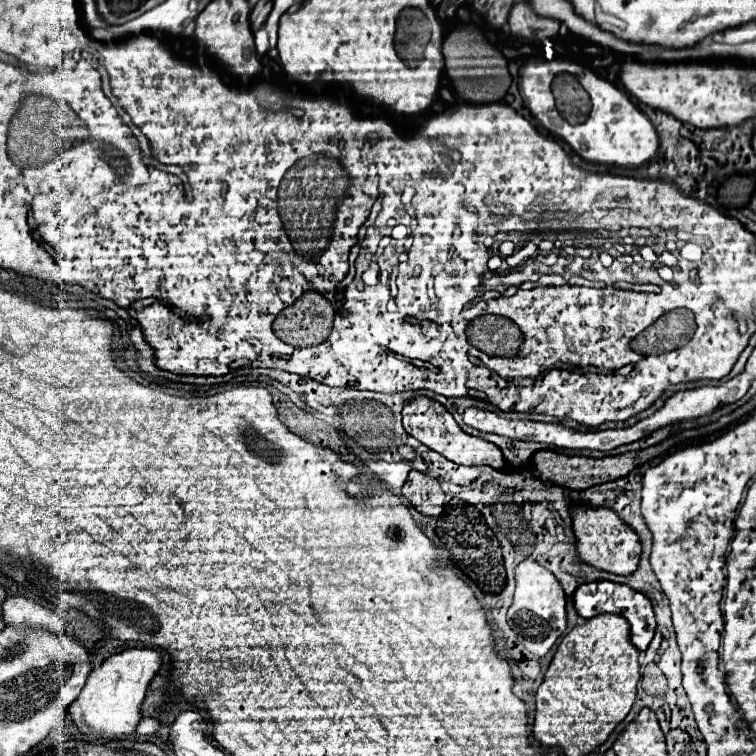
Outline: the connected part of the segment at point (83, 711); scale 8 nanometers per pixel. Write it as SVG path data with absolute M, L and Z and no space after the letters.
M125 649L107 657L99 669L93 669L87 677L79 697L69 705L69 715L83 735L95 735L91 739L125 739L131 735L141 719L141 703L145 691L161 667L161 653L155 649Z

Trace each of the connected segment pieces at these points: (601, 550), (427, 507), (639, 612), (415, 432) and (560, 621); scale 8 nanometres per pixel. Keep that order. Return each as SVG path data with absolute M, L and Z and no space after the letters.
M581 503L581 505L573 505L571 517L573 517L573 533L577 541L577 555L583 563L615 575L631 575L637 571L641 557L641 541L637 533L619 519L617 513L609 511L607 507L589 507Z
M409 471L409 479L403 487L403 495L421 515L439 517L445 509L445 493L439 487L437 479L421 471Z
M593 581L587 585L579 585L579 589L573 593L573 603L575 603L575 611L583 619L591 619L601 613L617 613L617 615L625 617L631 627L631 643L639 651L645 651L649 647L653 633L655 633L655 613L653 613L651 601L643 593L637 593L637 591L629 589L627 585L619 585L619 583L611 583L611 581Z
M413 397L405 407L403 407L403 427L405 431L415 437L417 441L421 441L423 445L427 445L429 449L441 453L443 457L447 457L449 461L457 463L457 465L489 465L493 469L509 469L507 461L501 453L501 449L485 439L467 435L453 419L453 415L435 399L429 397Z
M525 559L519 563L515 571L515 579L517 579L515 599L507 613L509 627L515 631L515 635L519 637L525 649L535 653L537 657L545 657L549 649L555 645L555 641L563 635L567 625L565 593L559 581L545 567L537 565L533 559Z

